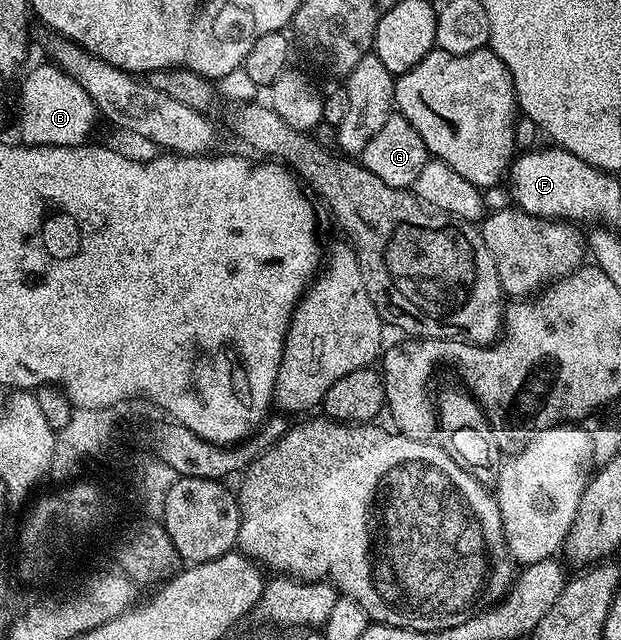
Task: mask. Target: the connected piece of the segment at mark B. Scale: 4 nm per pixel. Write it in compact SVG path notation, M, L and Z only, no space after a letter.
M45 61L41 67L36 67L24 79L20 87L20 135L25 144L30 147L78 147L89 142L88 134L96 127L98 112L90 93L74 81L58 65Z

